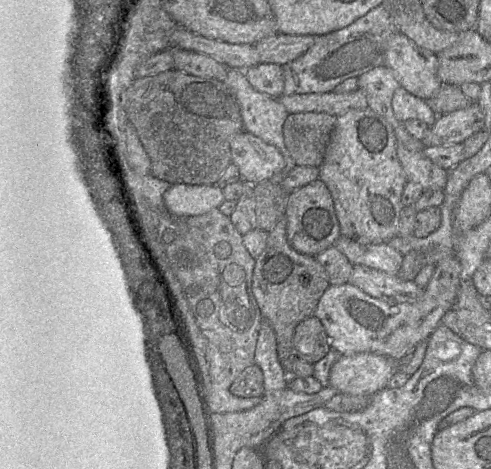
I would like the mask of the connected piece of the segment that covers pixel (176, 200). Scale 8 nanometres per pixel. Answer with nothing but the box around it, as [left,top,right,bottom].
[163,184,225,217]

